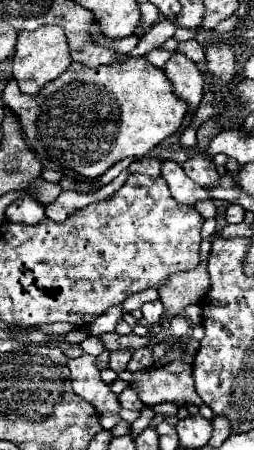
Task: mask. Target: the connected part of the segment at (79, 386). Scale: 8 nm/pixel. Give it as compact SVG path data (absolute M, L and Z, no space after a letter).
M84 354L80 358L68 360L68 370L74 392L86 402L90 402L98 412L118 414L122 410L118 396L110 392L106 382L102 382L94 356Z

